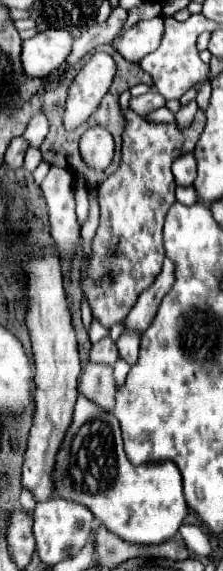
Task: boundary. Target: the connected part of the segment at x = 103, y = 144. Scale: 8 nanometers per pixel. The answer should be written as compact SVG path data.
M89 129L81 137L81 157L97 169L105 169L113 159L113 137L105 129Z

